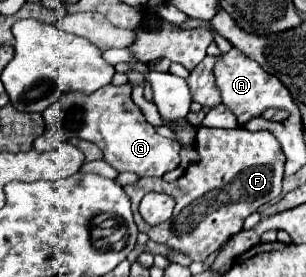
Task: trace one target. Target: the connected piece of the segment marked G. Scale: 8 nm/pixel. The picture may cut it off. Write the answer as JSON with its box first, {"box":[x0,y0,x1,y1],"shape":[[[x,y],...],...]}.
{"box":[33,83,181,177],"shape":[[[129,83],[121,87],[105,85],[93,95],[87,95],[83,91],[67,91],[55,105],[43,111],[43,117],[45,133],[37,137],[33,145],[37,151],[49,151],[57,147],[57,143],[65,143],[71,137],[79,137],[95,143],[103,151],[105,161],[115,171],[131,171],[139,177],[163,177],[167,171],[173,171],[181,161],[181,143],[157,135],[155,127],[145,121],[141,109],[133,103]]]}

